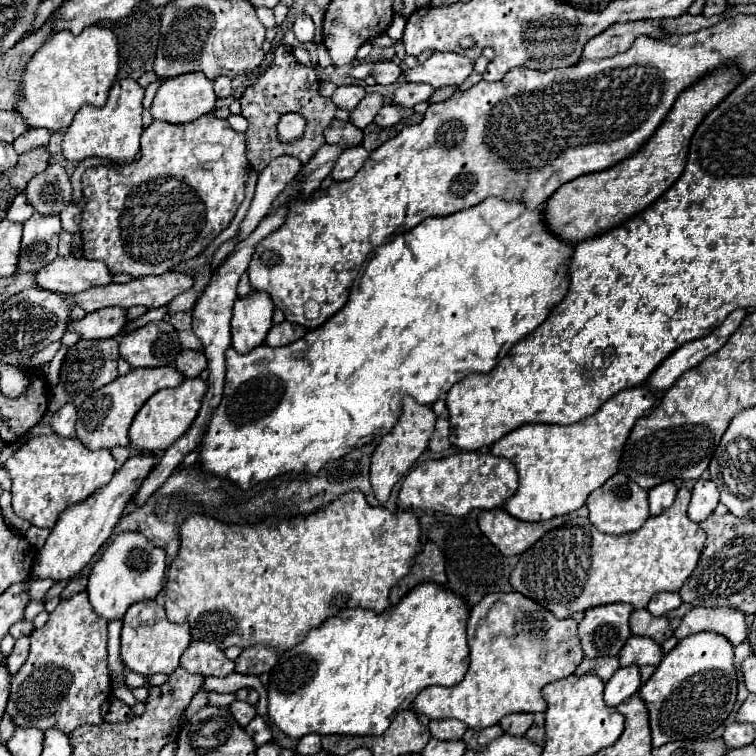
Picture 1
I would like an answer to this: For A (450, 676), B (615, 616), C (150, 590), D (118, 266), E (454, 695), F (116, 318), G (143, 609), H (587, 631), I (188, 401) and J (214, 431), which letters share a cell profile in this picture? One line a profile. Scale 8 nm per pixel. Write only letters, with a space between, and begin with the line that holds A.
A
B H
C
D
E
F
G
I
J

